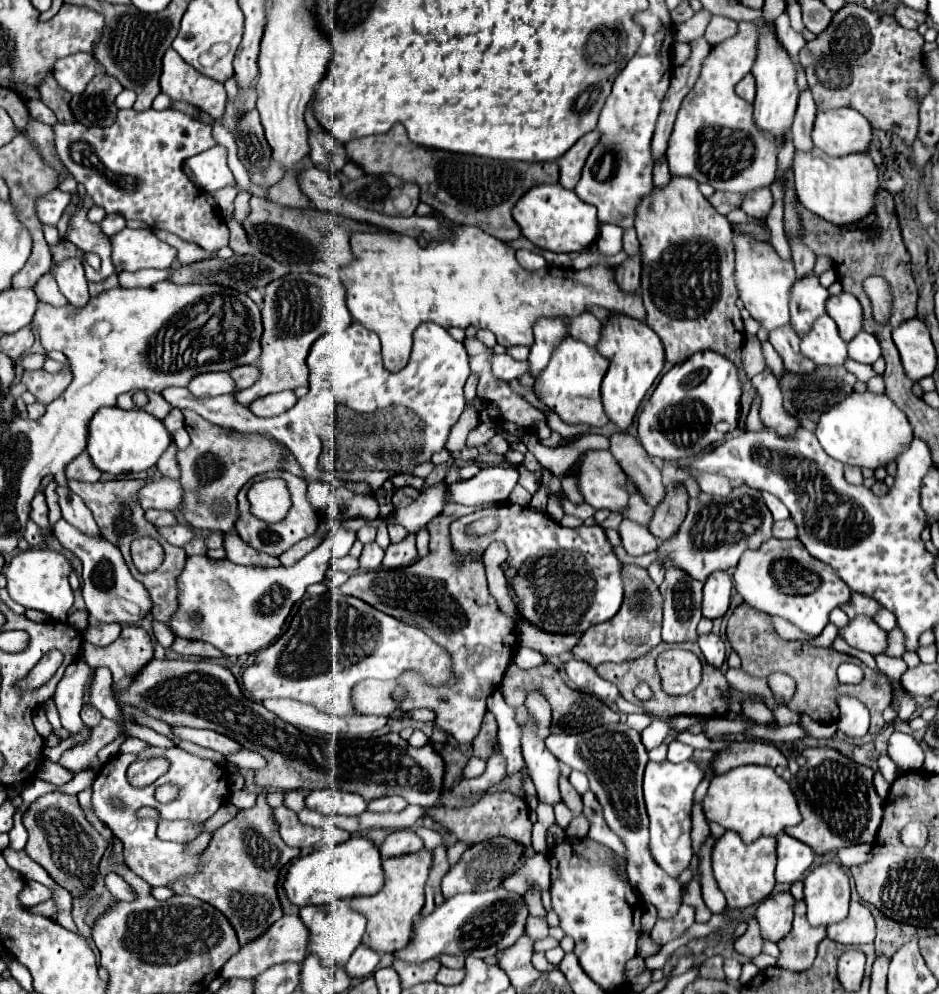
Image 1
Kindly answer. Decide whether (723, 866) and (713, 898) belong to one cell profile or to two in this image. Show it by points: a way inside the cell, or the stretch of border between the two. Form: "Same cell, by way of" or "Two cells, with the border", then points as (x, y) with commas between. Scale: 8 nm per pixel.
Two cells, with the border (717, 840), (712, 850), (712, 868), (717, 885), (726, 897), (727, 911)

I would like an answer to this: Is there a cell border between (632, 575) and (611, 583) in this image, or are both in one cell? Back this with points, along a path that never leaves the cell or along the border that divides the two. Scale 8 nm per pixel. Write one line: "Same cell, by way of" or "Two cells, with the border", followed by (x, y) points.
Two cells, with the border (580, 636), (590, 626), (600, 625), (602, 622), (611, 620), (620, 610), (624, 597), (624, 583), (621, 575), (622, 564)

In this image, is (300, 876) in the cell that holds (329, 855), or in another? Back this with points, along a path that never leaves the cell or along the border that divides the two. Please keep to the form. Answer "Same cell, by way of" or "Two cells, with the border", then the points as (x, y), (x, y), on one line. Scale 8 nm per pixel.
Same cell, by way of (305, 870)

